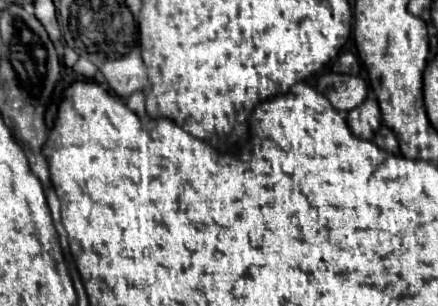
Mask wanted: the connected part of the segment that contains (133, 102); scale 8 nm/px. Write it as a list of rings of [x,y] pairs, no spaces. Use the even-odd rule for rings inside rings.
[[[134,93],[128,101],[126,101],[128,109],[132,109],[132,113],[136,113],[142,121],[148,121],[148,113],[144,109],[144,93]]]

